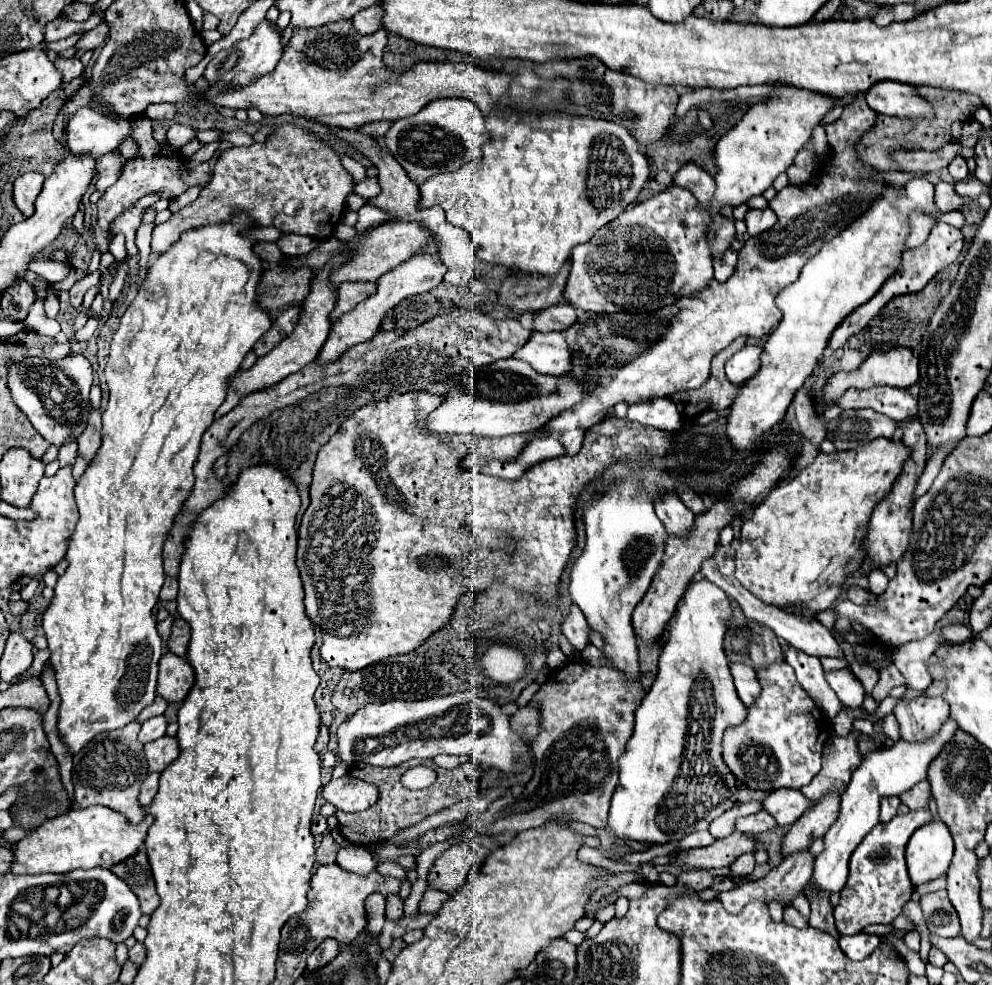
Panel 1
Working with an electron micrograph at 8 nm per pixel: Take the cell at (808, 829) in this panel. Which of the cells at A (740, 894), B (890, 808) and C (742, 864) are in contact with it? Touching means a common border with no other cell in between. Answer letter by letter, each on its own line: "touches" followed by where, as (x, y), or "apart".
A: touches (796, 852)
B: apart
C: apart

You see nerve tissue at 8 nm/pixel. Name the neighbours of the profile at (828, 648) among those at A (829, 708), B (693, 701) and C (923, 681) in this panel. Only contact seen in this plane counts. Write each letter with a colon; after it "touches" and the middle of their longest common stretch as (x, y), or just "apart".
A: touches (802, 651)
B: touches (717, 586)
C: apart

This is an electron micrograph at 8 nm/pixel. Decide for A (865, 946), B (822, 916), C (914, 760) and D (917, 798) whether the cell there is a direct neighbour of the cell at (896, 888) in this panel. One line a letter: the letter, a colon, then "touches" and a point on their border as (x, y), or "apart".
A: touches (852, 934)
B: touches (834, 922)
C: touches (852, 853)
D: touches (919, 809)

